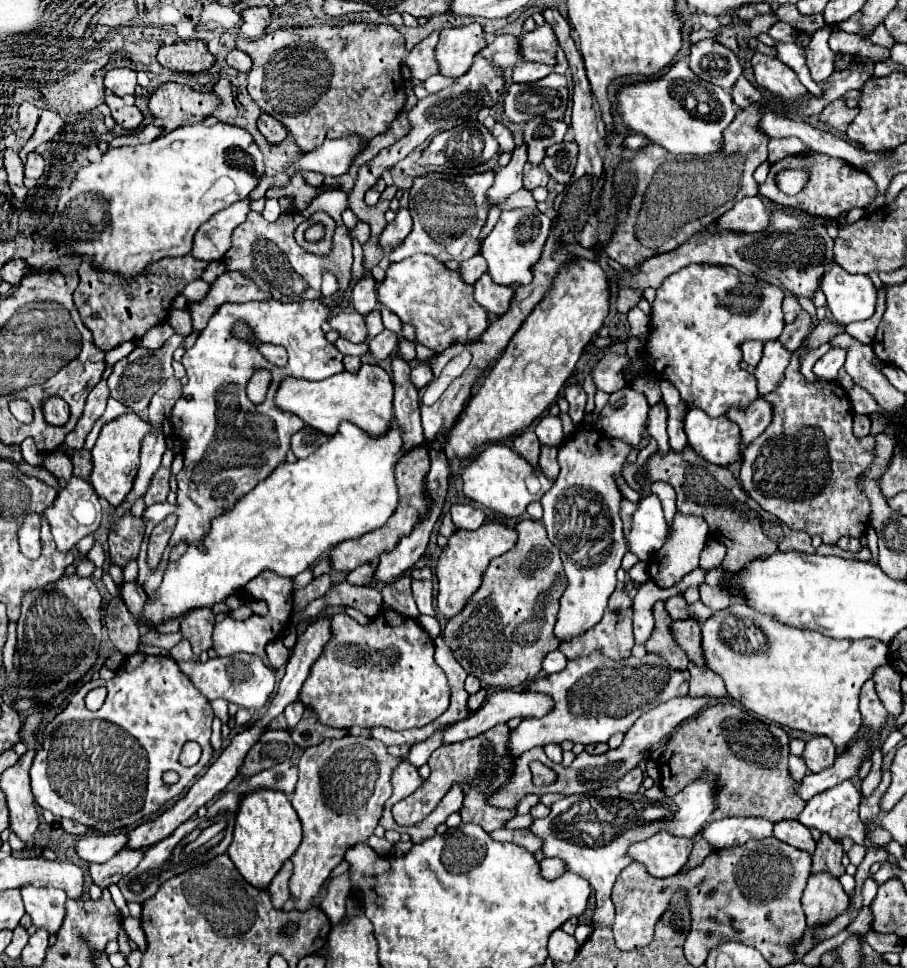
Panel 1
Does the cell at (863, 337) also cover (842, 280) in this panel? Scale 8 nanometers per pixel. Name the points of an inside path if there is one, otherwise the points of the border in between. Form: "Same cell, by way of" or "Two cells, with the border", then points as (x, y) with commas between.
Two cells, with the border (845, 326), (853, 322), (865, 321), (866, 319), (872, 317), (872, 315), (874, 315), (875, 313), (875, 308), (877, 306), (877, 294)

